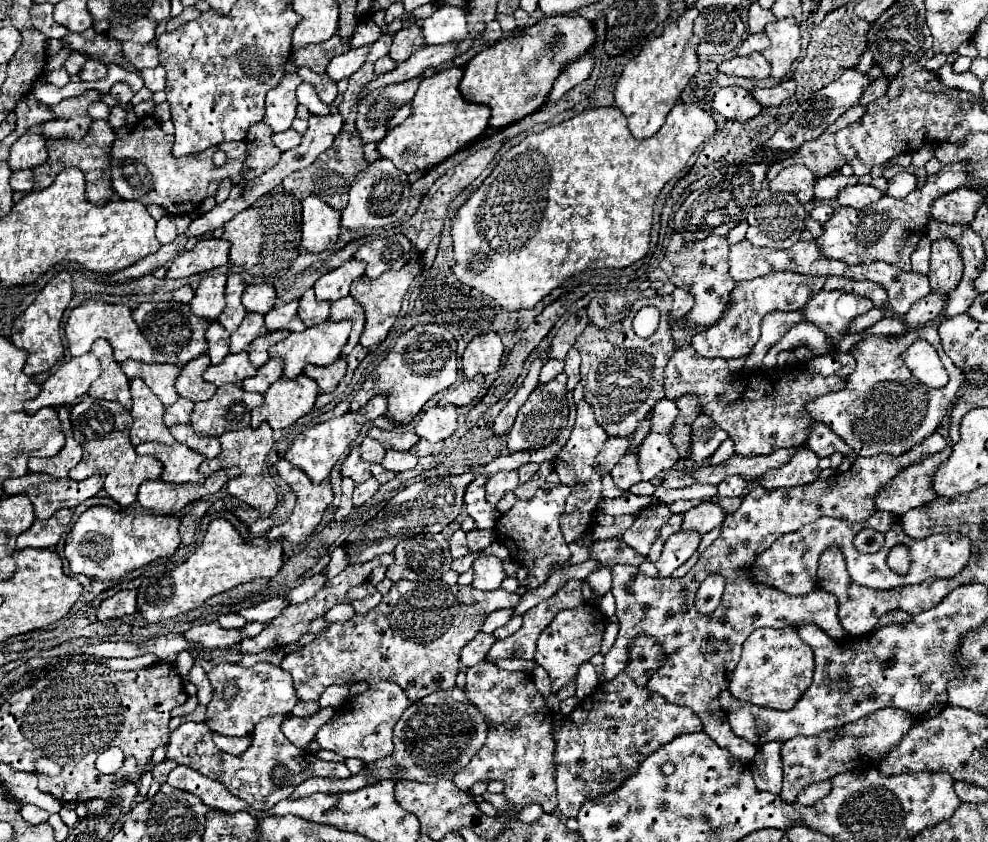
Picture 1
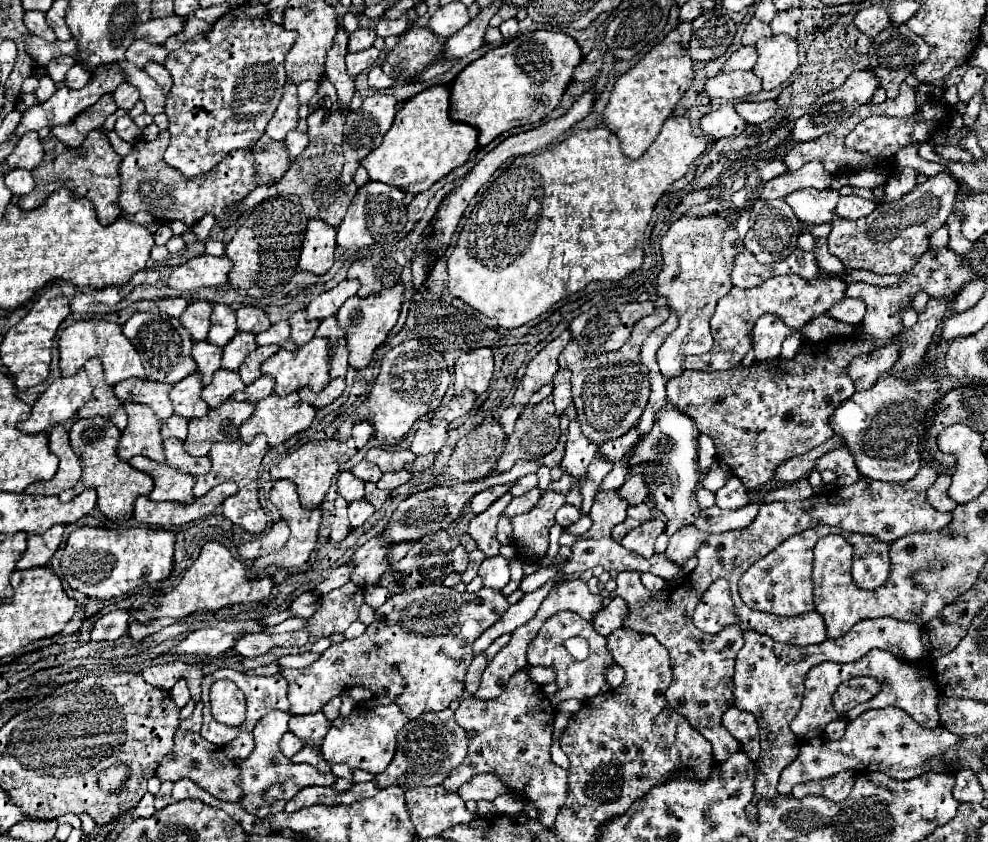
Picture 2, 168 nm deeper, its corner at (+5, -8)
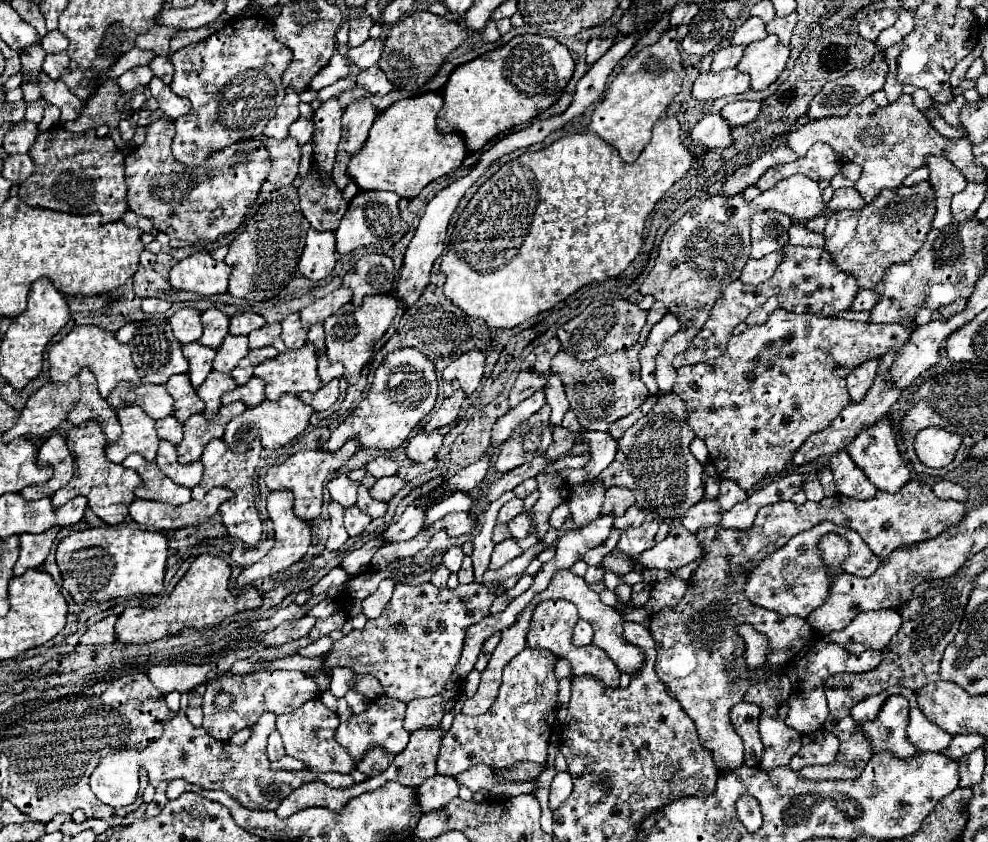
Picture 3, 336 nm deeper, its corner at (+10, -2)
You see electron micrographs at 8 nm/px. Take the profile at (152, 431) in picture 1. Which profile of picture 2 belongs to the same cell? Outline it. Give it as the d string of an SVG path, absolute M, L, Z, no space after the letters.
M123 403L129 417L127 429L121 433L117 455L129 461L135 455L149 457L153 461L165 461L163 457L163 437L159 433L159 419L151 407L139 403Z

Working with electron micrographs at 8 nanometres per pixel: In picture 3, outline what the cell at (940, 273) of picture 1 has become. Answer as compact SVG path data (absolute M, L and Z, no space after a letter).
M888 351L888 353L882 357L882 361L880 361L880 365L878 365L876 379L874 379L872 387L868 389L866 397L864 397L860 403L854 403L854 401L852 401L826 429L822 429L820 433L812 433L812 435L804 441L804 445L796 451L796 455L794 455L794 459L792 459L794 465L804 465L804 463L810 463L810 461L818 459L820 455L834 455L834 453L846 449L846 445L856 437L856 433L860 433L862 427L872 425L872 423L876 421L876 417L882 417L882 415L886 415L886 413L890 411L890 407L892 407L892 405L898 401L898 397L902 395L902 389L896 387L896 385L892 383L892 377L890 377L890 369L892 369L892 365L894 365L894 361L896 361L896 353L898 353L898 351Z

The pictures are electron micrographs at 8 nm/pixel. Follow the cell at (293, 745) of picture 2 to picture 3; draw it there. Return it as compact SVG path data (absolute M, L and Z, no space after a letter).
M272 731L270 737L268 737L268 759L270 761L278 761L286 755L284 751L284 745L282 745L282 737L278 731Z

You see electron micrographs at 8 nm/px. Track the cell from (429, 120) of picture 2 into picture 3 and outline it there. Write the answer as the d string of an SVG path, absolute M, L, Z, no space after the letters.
M424 93L424 95L418 95L418 97L410 97L410 99L400 99L396 103L392 103L388 109L384 109L372 129L370 129L370 137L368 137L368 143L364 145L364 149L360 149L360 153L356 153L352 157L352 161L348 163L348 175L352 179L356 179L358 187L360 189L382 189L382 191L394 191L398 197L416 197L430 181L450 173L452 169L460 167L466 153L468 153L468 147L462 139L460 133L456 131L440 131L438 129L438 111L442 107L442 95L440 93Z

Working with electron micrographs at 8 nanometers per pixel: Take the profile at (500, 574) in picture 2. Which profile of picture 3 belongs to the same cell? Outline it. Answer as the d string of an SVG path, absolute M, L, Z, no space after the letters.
M506 539L506 541L502 541L502 543L498 543L496 547L494 547L494 553L492 553L492 557L490 557L490 569L500 569L500 567L504 567L510 559L514 559L514 557L518 557L522 553L522 549L516 545L516 539Z

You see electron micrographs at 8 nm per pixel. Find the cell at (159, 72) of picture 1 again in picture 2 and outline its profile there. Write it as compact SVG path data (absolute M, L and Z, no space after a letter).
M147 63L147 65L145 65L145 71L161 85L163 93L169 93L169 91L171 91L173 79L171 79L169 71L167 71L163 65L159 65L159 63Z

